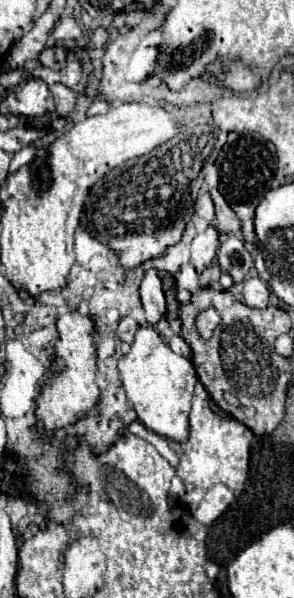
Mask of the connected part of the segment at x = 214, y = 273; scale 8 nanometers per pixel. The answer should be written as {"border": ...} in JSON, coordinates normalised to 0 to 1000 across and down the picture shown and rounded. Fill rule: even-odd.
{"border":[[[741,440],[721,441],[711,448],[677,460],[677,477],[684,482],[714,480],[731,485],[752,485],[755,480],[745,473],[755,452]]]}

